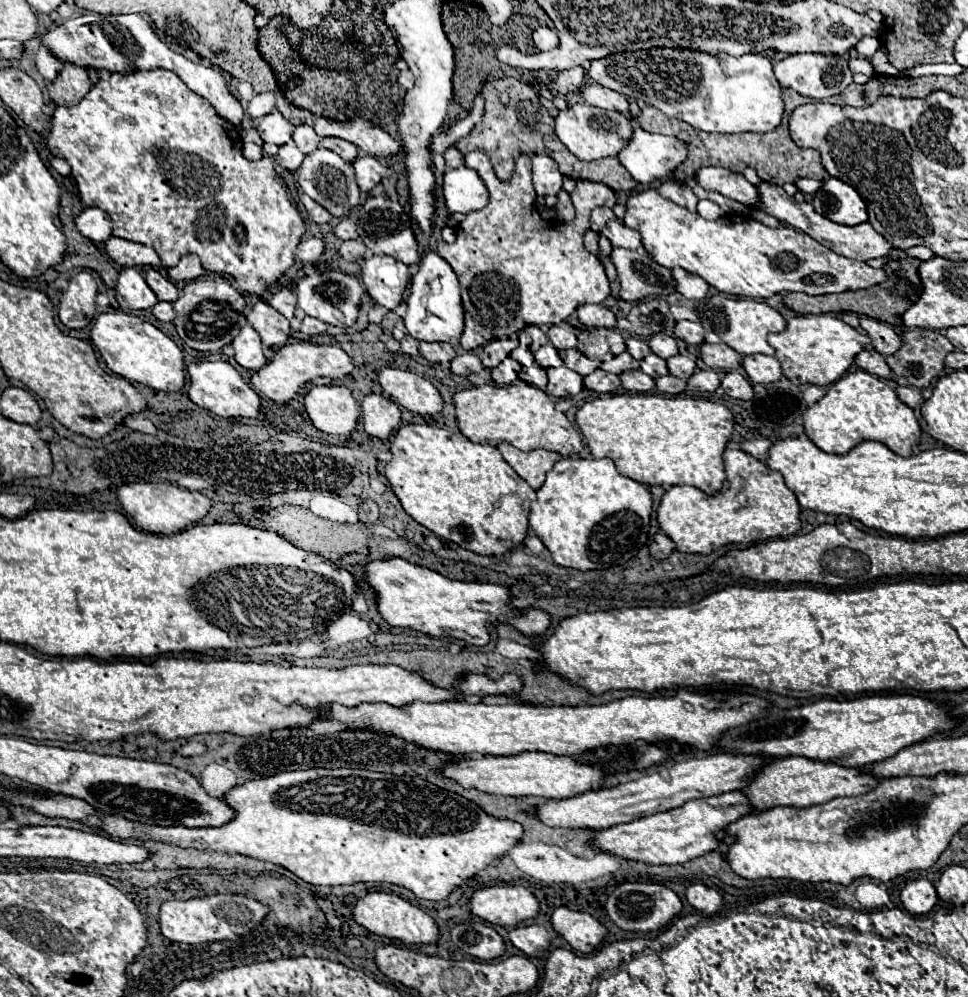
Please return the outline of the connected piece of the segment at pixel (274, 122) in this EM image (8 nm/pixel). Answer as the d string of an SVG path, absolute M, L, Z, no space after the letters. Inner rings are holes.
M274 110L272 114L262 116L256 122L256 128L258 128L260 138L264 142L270 142L270 144L276 144L276 146L282 146L282 144L290 142L292 132L294 132L294 126L278 110Z

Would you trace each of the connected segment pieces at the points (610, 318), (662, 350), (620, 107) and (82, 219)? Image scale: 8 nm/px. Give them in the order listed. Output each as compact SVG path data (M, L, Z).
M582 304L578 310L578 320L584 326L602 326L602 328L614 328L616 316L610 308L600 306L600 304Z
M654 334L650 340L648 340L648 346L650 350L660 356L660 358L670 358L670 356L676 356L678 354L678 346L676 346L676 340L668 334Z
M600 84L584 86L582 96L592 106L598 106L598 108L604 108L604 110L618 110L622 114L630 114L628 98L618 94L618 92L614 92L614 90L610 90L610 88L604 88Z
M84 208L74 222L78 232L92 242L106 242L112 236L112 222L100 208Z

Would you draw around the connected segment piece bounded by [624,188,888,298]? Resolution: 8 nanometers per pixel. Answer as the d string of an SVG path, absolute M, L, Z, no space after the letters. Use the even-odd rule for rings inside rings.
M646 188L634 192L626 202L624 224L638 230L642 234L642 244L646 252L664 268L684 268L690 274L704 278L718 292L734 294L734 296L750 296L750 298L770 298L780 292L804 292L804 294L832 294L846 290L870 288L888 278L888 274L880 268L872 268L866 262L844 258L830 248L822 246L808 234L796 228L768 228L754 218L742 218L736 214L722 216L720 220L704 220L696 212L688 212L678 204L660 196L656 188Z

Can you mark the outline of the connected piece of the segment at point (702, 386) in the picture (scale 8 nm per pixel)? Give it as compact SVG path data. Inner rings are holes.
M696 370L688 378L688 390L692 392L714 392L720 386L720 376L714 370Z

